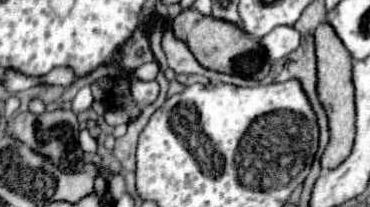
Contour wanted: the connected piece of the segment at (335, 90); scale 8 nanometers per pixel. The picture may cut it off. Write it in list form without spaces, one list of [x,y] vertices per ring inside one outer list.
[[[328,22],[320,24],[316,34],[316,58],[318,58],[318,100],[326,110],[328,126],[330,126],[330,142],[322,154],[322,168],[332,170],[334,166],[340,166],[354,144],[354,86],[352,86],[352,58],[332,26]]]

